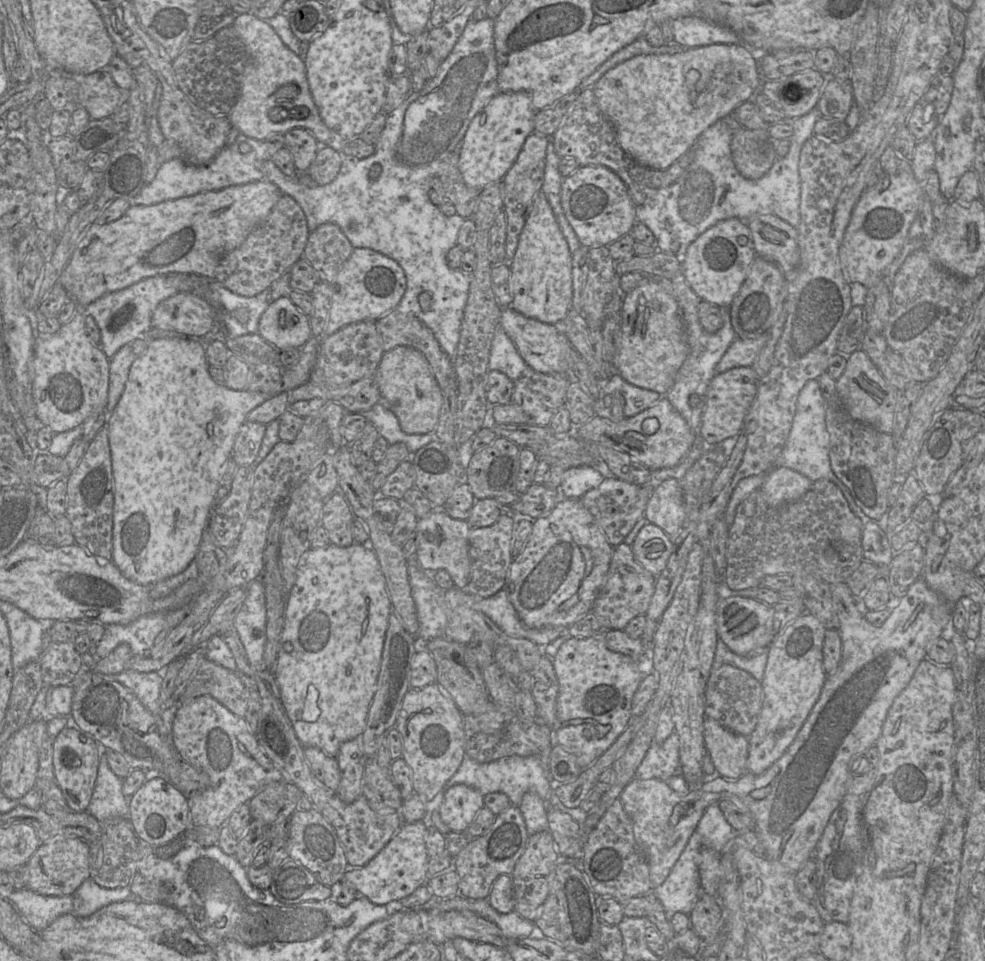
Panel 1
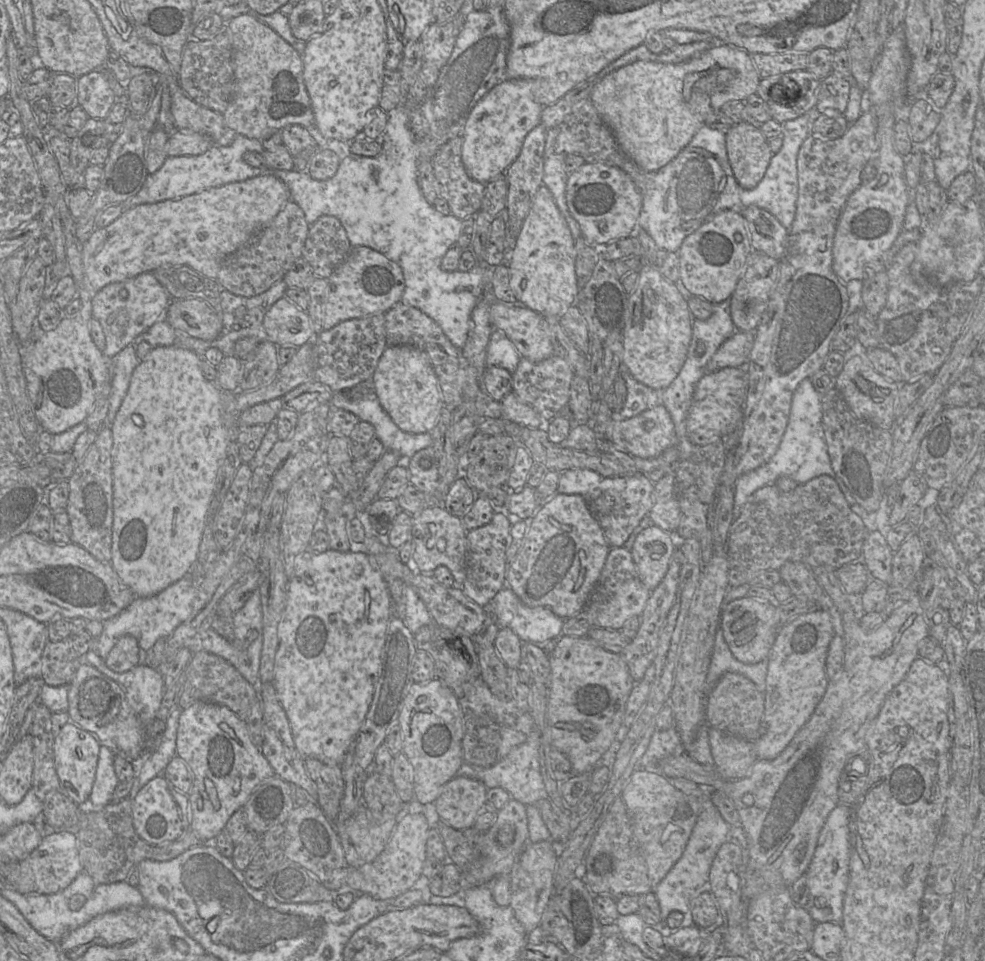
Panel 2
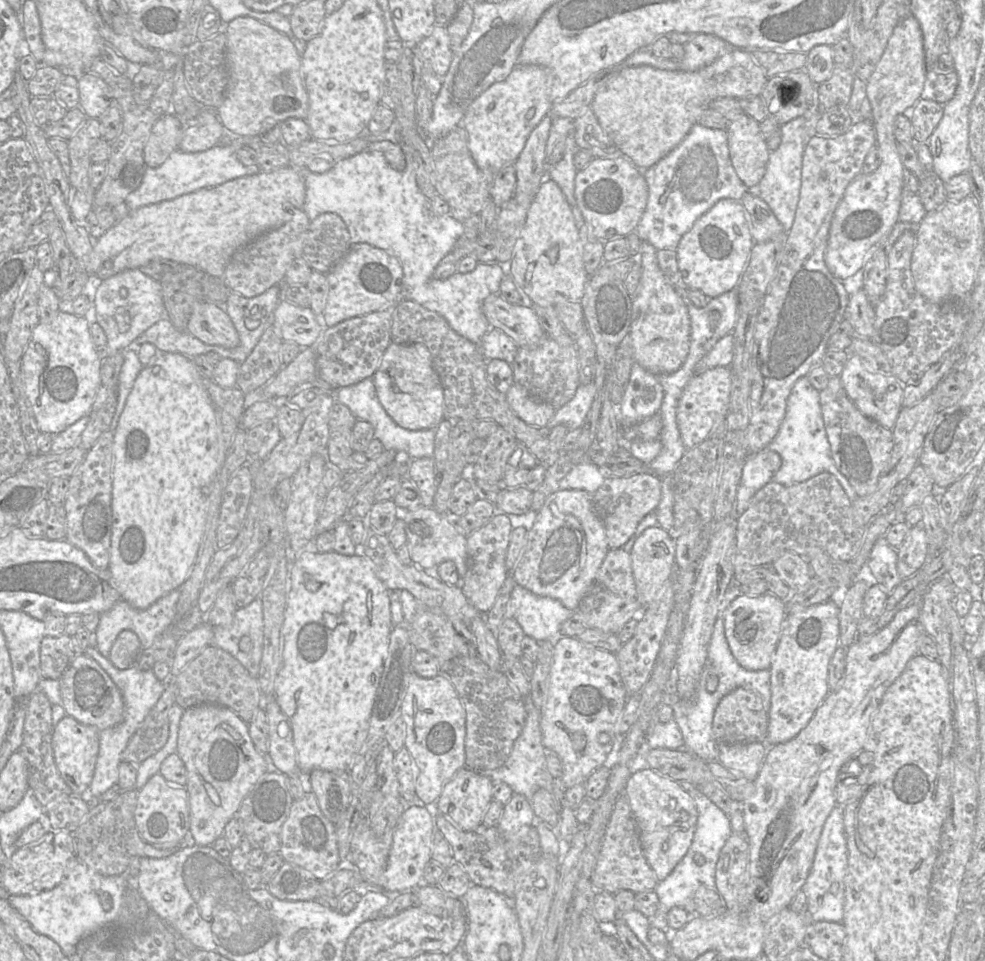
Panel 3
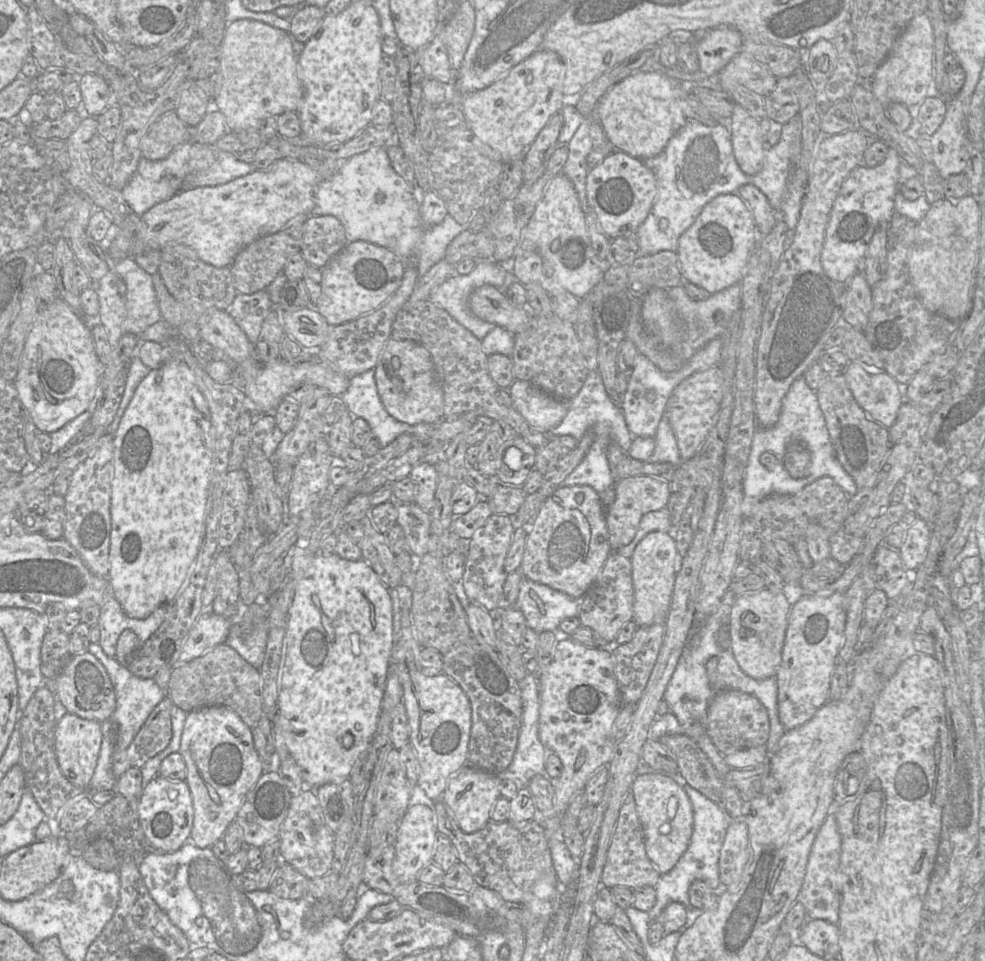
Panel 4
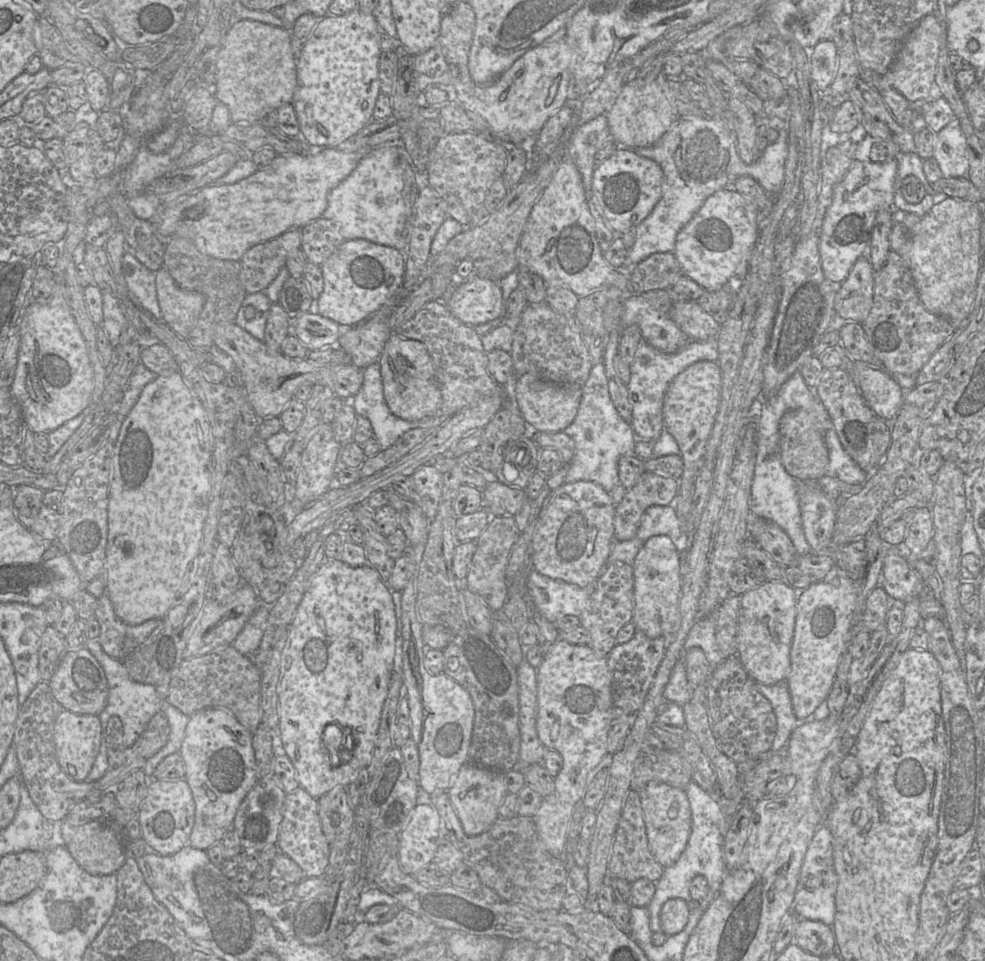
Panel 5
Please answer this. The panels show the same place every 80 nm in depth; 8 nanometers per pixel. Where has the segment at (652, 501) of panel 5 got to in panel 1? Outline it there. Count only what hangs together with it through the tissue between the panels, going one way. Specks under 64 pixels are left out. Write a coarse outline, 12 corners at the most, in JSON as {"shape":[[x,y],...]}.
{"shape":[[604,478],[580,500],[609,544],[644,517],[654,485]]}

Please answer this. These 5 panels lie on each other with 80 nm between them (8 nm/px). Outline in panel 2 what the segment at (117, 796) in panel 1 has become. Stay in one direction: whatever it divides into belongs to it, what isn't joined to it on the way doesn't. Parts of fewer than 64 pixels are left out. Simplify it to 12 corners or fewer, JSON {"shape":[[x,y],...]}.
{"shape":[[101,745],[90,806],[113,801],[115,752]]}

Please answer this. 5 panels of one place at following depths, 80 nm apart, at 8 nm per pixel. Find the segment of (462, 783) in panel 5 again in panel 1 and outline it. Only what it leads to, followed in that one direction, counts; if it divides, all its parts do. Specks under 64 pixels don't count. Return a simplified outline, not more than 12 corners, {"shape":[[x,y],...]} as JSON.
{"shape":[[465,784],[444,790],[440,816],[464,832],[484,806],[484,795]]}

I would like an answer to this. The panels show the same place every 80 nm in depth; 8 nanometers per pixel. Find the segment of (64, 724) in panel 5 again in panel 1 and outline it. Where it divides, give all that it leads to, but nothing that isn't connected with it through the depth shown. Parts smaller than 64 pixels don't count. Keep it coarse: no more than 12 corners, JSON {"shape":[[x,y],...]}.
{"shape":[[75,727],[53,742],[55,781],[70,810],[86,811],[99,744]]}

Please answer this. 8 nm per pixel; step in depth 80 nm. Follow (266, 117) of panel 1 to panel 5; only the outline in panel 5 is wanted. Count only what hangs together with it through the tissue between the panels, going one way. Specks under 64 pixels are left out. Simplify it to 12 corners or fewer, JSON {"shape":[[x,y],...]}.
{"shape":[[255,20],[229,29],[213,94],[233,123],[291,103],[291,33]]}

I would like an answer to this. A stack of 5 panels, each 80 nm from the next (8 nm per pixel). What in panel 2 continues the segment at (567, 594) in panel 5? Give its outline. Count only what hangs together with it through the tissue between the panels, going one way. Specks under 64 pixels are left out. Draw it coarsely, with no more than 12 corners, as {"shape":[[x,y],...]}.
{"shape":[[510,587],[483,607],[499,627],[551,654],[564,619]]}

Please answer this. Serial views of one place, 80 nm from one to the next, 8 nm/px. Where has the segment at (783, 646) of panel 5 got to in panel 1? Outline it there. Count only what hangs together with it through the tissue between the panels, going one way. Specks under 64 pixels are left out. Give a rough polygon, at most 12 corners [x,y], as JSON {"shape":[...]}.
{"shape":[[737,596],[717,602],[718,637],[737,655],[773,642],[773,606]]}

